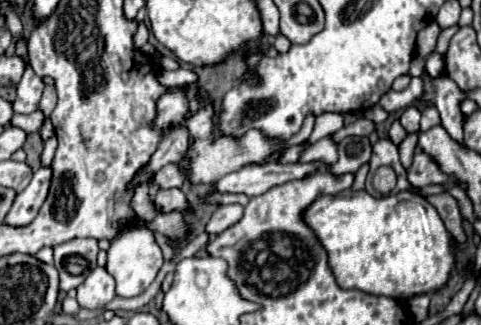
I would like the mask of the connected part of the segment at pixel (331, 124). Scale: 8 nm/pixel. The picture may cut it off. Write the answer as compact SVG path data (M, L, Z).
M324 113L316 117L314 131L310 135L310 141L318 141L318 137L324 137L326 133L334 133L342 127L342 115L340 113Z

